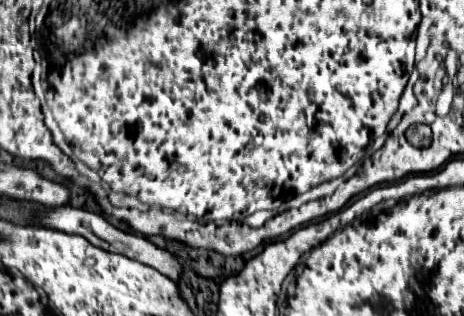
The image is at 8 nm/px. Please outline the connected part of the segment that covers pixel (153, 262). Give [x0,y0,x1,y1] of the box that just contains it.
[42,205,182,281]

